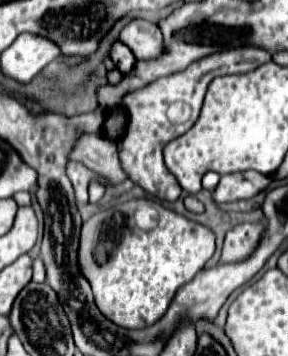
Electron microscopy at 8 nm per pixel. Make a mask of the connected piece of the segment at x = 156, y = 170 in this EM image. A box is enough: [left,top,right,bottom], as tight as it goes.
[117,47,271,201]

